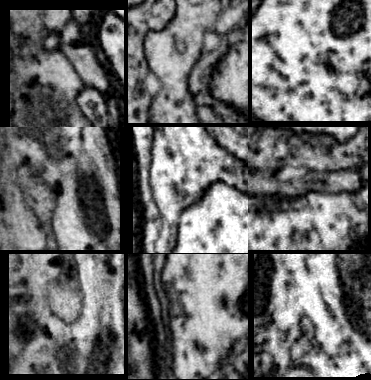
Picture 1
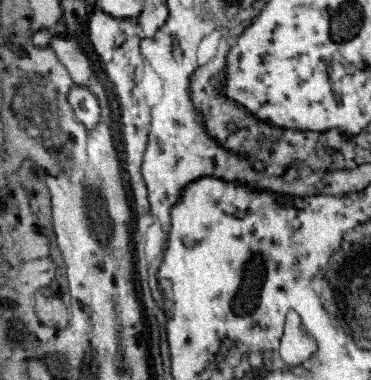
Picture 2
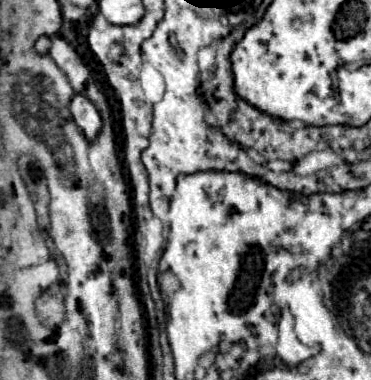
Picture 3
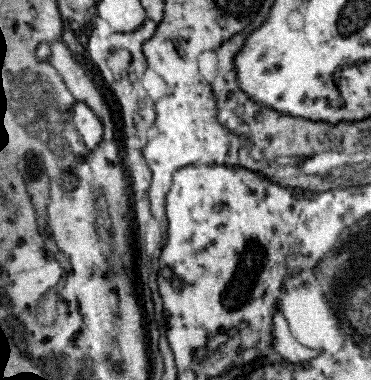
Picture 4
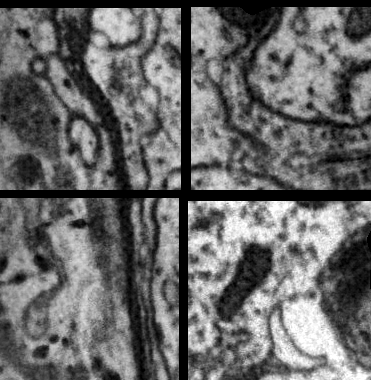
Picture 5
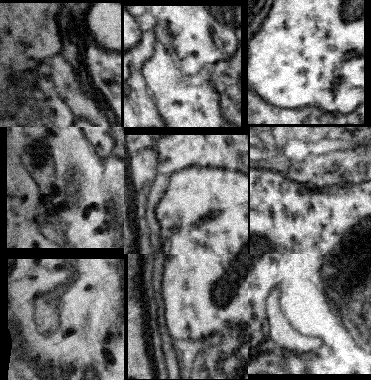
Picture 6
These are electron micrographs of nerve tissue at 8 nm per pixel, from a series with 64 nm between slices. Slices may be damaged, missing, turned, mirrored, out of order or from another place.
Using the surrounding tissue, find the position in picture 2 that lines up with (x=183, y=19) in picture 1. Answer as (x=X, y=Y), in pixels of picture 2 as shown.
(x=180, y=23)

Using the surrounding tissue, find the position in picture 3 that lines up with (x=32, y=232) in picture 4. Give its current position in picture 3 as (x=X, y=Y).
(x=32, y=232)

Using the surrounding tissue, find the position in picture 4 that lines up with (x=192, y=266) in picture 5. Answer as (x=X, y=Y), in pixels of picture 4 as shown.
(x=190, y=256)

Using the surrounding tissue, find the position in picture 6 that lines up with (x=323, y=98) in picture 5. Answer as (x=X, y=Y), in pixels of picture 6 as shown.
(x=311, y=88)

